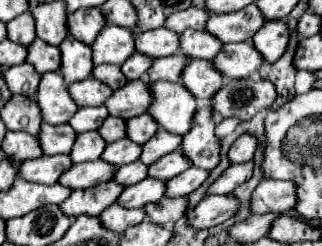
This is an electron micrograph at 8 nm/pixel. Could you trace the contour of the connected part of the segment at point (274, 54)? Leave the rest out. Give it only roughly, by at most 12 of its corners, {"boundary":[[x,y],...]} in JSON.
{"boundary":[[284,20],[266,22],[252,44],[264,62],[276,62],[288,46]]}

